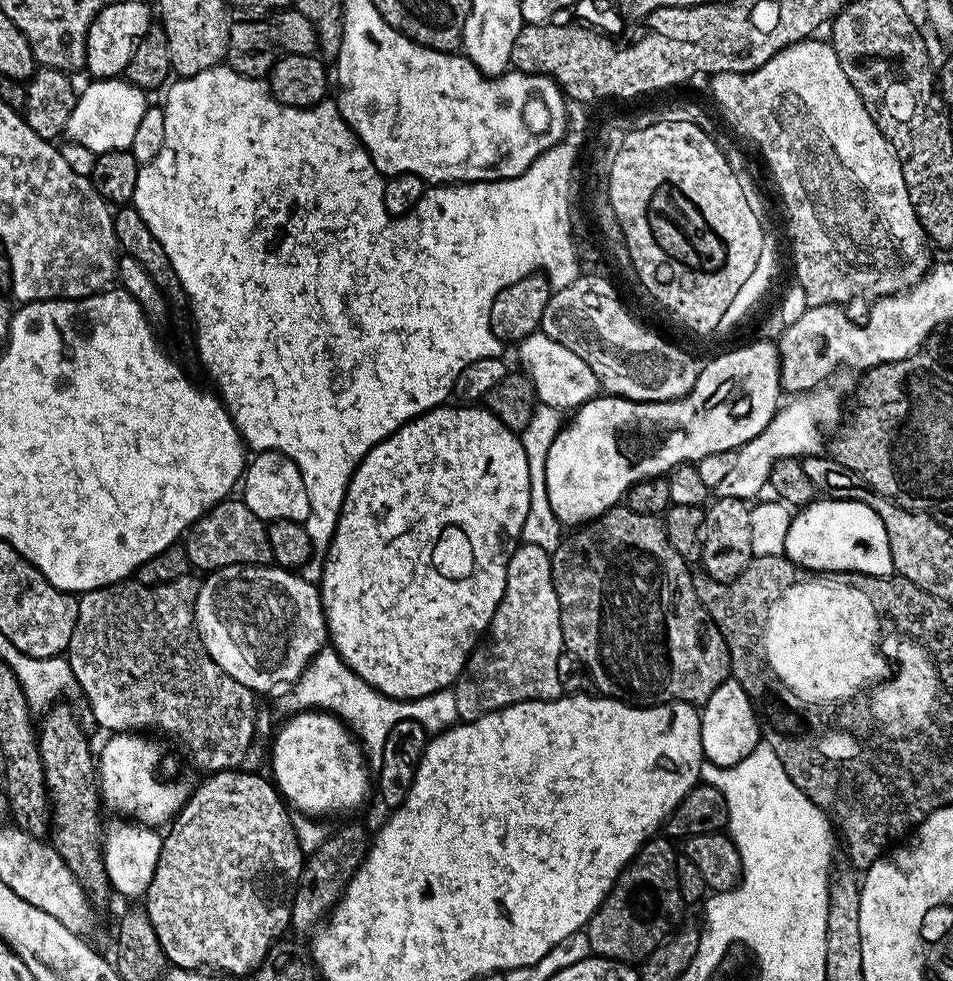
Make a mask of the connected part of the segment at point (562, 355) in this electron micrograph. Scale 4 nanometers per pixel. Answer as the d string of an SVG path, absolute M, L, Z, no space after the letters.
M537 330L532 336L519 341L518 348L521 364L519 367L530 378L540 404L559 410L575 410L601 391L599 378L590 366L574 354L573 350L566 350L566 346L548 337L546 333Z

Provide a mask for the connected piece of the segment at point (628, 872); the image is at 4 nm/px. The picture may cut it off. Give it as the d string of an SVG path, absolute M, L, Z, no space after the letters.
M660 839L649 840L636 853L631 864L617 878L616 885L608 891L600 909L589 918L586 931L591 955L603 956L605 960L642 962L677 927L682 907L676 877L678 852L672 849L671 839Z

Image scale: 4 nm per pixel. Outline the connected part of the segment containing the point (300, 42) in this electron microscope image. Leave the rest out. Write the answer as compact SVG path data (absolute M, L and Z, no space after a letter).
M268 10L256 14L253 20L240 20L228 29L227 67L239 76L267 77L282 56L302 54L311 56L317 51L316 31L310 18L295 10Z

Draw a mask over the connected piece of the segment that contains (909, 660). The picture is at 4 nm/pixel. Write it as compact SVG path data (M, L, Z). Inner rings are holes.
M892 634L889 640L881 639L878 648L885 661L893 660L896 663L896 673L885 684L875 685L877 688L868 700L871 719L882 725L894 726L901 734L910 734L912 730L921 728L928 716L930 701L936 693L932 653L920 641L903 634Z

